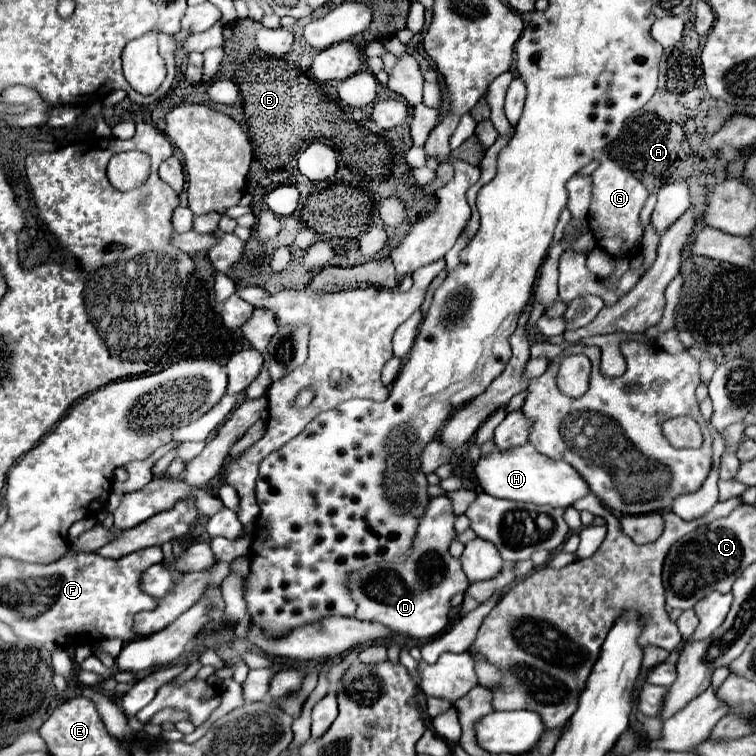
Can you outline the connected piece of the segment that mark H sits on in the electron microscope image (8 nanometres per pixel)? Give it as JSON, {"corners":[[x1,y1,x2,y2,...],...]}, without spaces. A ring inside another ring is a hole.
{"corners":[[531,444,511,450,495,450,489,456,481,456,481,460,475,464,475,480,483,492,495,498,549,504,561,508,571,506,575,500,589,492,585,480,565,460,545,458]]}

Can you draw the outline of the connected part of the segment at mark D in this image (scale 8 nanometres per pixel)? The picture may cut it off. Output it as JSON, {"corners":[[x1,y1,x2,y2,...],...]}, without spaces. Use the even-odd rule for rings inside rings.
{"corners":[[447,496,433,498,427,504,423,516,419,518,417,534,415,534,415,540,413,540,413,550,401,564,377,562,377,564,369,564,369,566,361,568,359,572,347,574,347,590,351,592,351,598,357,602,357,612,355,612,357,620,379,622,385,628,389,628,389,630,393,630,393,632,397,632,405,638,415,638,415,640,437,636,445,630,445,626,449,622,451,598,457,592,465,592,467,586,469,586,469,580,465,578,465,574,461,570,461,562,449,556,449,544,457,536,455,518,457,516,455,516,451,500]]}

